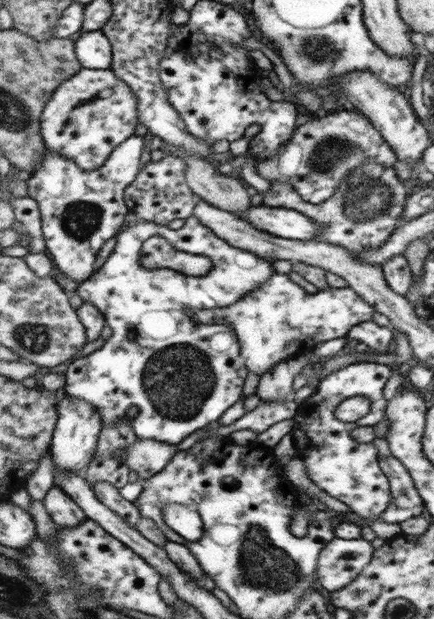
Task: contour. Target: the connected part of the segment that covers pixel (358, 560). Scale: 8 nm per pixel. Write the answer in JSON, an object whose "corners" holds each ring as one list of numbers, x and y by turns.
{"corners":[[333,538,319,554,316,567,319,588,325,593,336,592,353,583,372,560,373,554,371,541]]}

